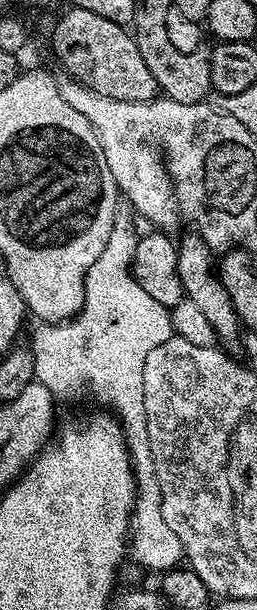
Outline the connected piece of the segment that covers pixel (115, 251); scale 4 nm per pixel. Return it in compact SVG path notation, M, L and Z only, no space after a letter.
M119 212L112 223L112 235L108 243L104 243L104 251L100 251L100 259L92 263L86 276L86 294L82 309L71 321L57 323L35 324L34 334L28 340L28 347L32 351L34 360L34 380L39 381L48 391L55 395L70 397L81 385L95 389L106 400L111 414L122 426L122 434L126 437L126 450L130 452L130 463L134 466L134 484L136 496L134 499L134 513L130 516L130 536L128 549L140 564L146 565L155 557L162 561L171 557L171 562L183 560L182 544L176 531L168 527L164 520L162 500L160 499L160 479L156 475L156 467L152 459L152 445L148 443L148 415L144 415L144 359L148 359L148 351L152 347L160 347L168 338L175 336L171 310L165 305L156 303L144 287L133 275L134 252L138 242L139 230L134 230L135 218L129 212Z

